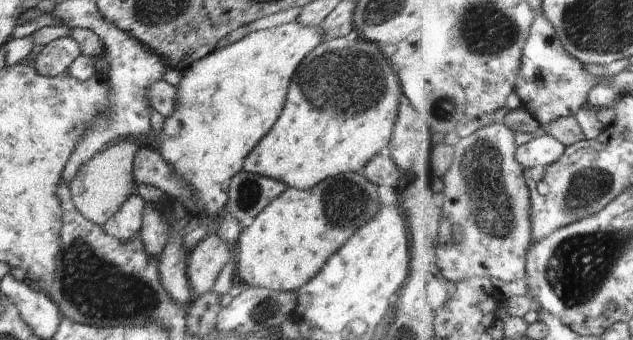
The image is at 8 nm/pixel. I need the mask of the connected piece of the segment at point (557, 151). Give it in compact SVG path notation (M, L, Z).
M545 134L520 146L518 159L528 168L547 168L558 162L566 153L567 147L554 136Z

